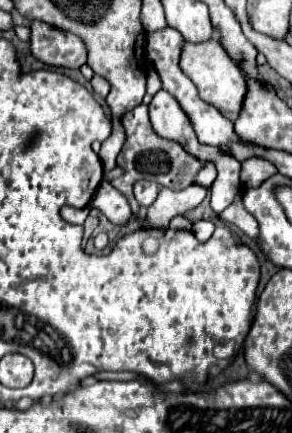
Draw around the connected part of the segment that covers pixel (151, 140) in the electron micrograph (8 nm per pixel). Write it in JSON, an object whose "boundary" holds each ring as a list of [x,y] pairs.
{"boundary":[[[139,104],[131,112],[127,112],[123,118],[123,126],[125,126],[127,138],[125,138],[121,154],[117,156],[117,164],[125,168],[125,174],[121,178],[111,180],[111,184],[127,196],[129,204],[133,204],[133,184],[139,180],[155,180],[161,186],[171,188],[171,190],[183,190],[193,182],[195,172],[199,172],[203,162],[199,162],[191,154],[183,152],[183,148],[179,148],[179,144],[171,144],[165,138],[157,136],[151,128],[145,104]]]}

